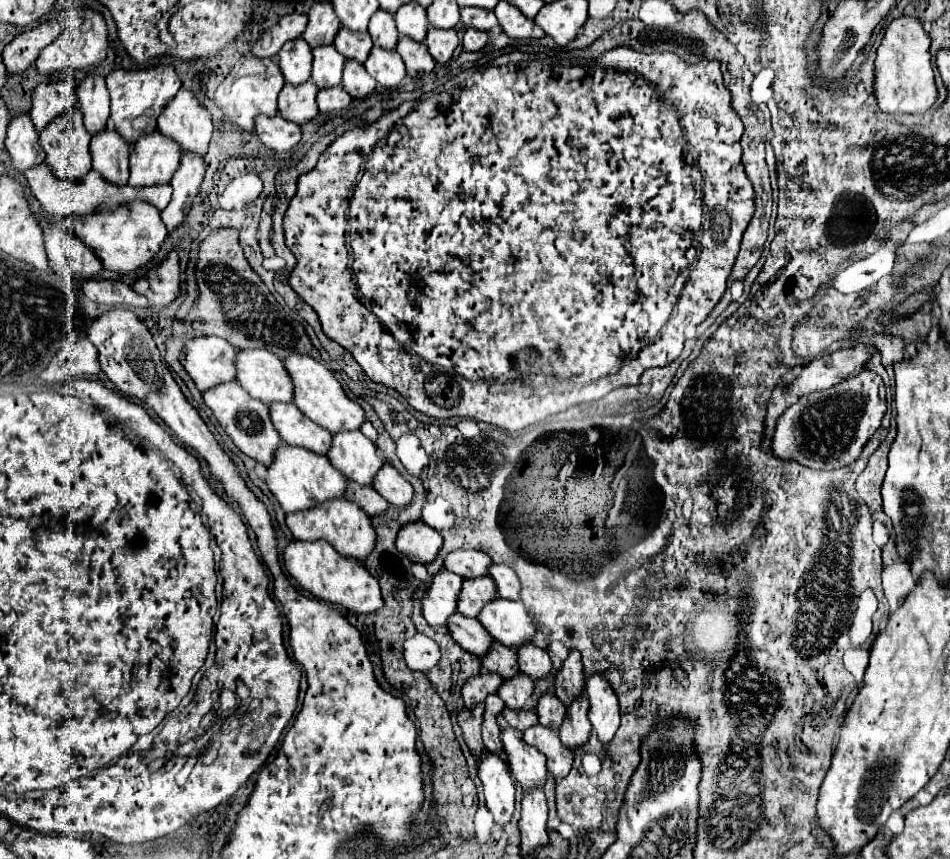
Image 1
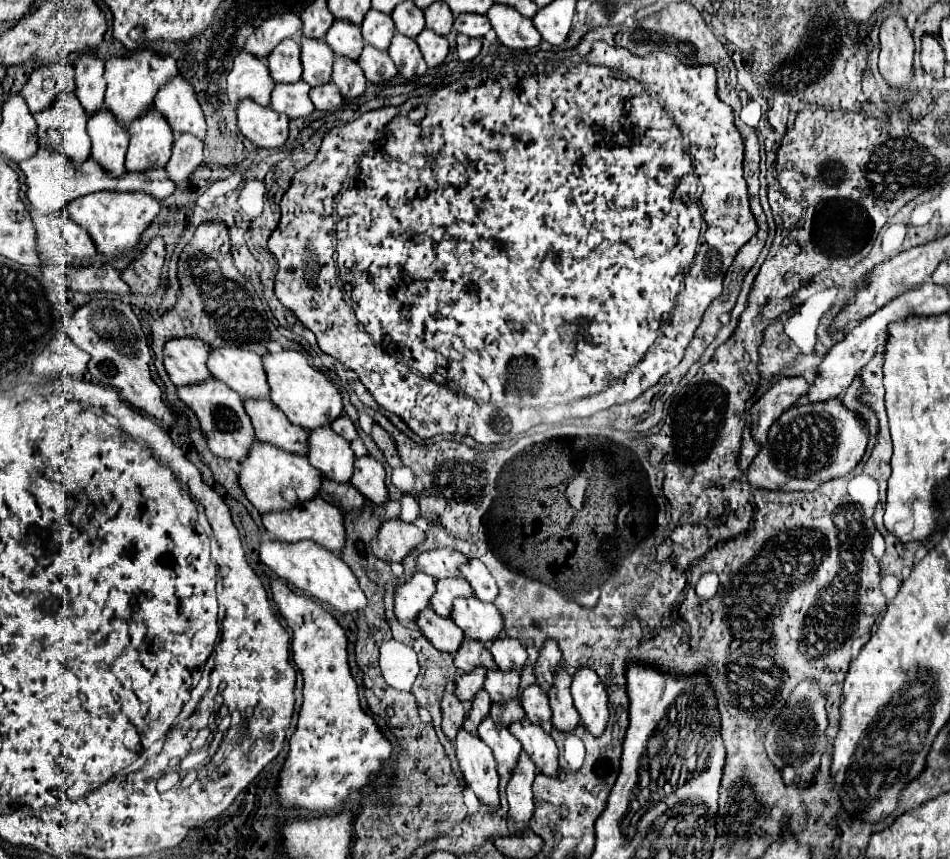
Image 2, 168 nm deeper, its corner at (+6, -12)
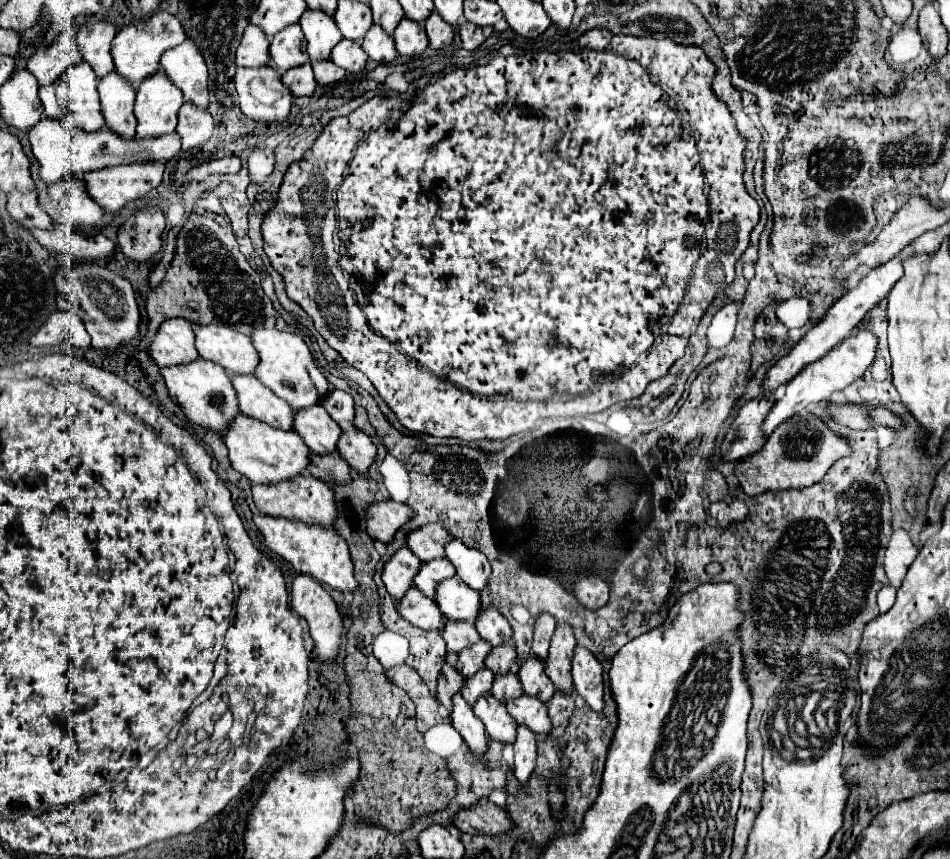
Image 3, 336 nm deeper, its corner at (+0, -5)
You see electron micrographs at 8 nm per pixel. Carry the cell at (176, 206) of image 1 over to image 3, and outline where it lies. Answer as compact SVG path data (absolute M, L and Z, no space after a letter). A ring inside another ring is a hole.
M185 102L179 110L179 124L177 124L177 134L181 136L183 150L189 152L201 144L205 144L211 134L213 134L213 118L201 108L193 108L193 104Z

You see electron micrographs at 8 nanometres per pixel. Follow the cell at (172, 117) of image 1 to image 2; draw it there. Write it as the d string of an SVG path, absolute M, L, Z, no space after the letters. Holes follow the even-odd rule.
M175 75L171 83L159 87L155 107L167 117L175 133L191 133L205 139L205 119L199 101L193 87L181 75Z

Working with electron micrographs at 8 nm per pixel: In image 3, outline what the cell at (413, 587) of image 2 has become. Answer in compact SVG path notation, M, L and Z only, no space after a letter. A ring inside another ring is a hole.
M405 548L395 552L395 556L385 564L381 574L385 588L393 596L393 600L401 600L405 592L415 586L413 580L419 570L421 570L421 560L413 552Z

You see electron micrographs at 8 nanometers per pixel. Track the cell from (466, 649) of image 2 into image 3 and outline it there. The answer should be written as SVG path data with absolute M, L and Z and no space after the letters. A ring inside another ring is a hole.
M449 620L445 624L445 632L443 632L443 640L447 642L447 648L449 652L455 652L459 654L461 650L481 642L481 636L475 628L475 624L469 624L469 622L453 622Z

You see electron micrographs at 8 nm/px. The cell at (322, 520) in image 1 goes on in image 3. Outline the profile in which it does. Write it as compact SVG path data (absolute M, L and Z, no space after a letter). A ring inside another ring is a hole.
M301 474L277 486L251 484L251 492L253 492L253 502L259 508L259 512L267 516L285 518L285 520L303 522L303 524L317 524L317 526L333 526L337 522L337 506L335 506L331 488L325 482L313 478L311 474Z

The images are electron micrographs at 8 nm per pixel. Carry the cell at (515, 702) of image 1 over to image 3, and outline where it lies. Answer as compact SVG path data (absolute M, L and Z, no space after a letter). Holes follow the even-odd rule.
M503 644L501 648L493 648L491 654L485 658L485 666L493 672L493 674L509 674L511 666L517 662L517 652L513 644Z

